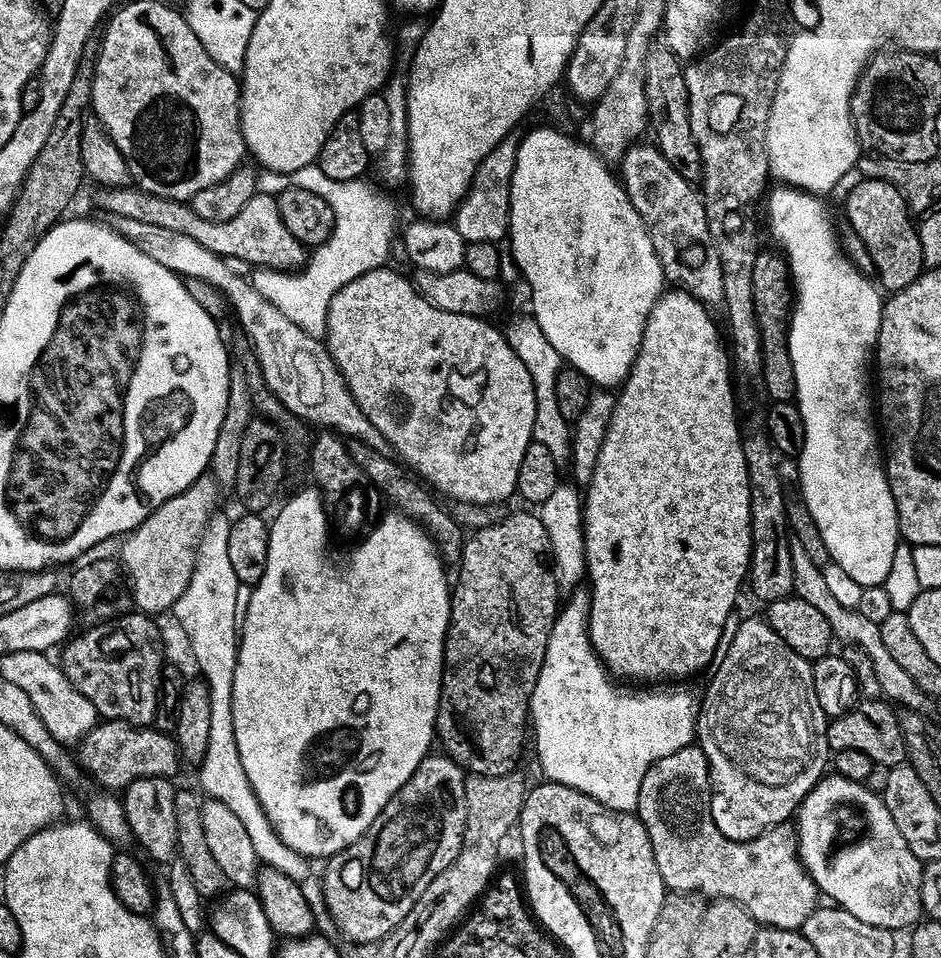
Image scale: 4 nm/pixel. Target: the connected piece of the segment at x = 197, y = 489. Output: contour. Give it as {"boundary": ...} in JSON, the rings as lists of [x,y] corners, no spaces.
{"boundary":[[[211,475],[199,476],[182,494],[155,505],[143,522],[119,541],[121,554],[118,554],[118,560],[123,575],[128,575],[128,584],[136,599],[135,607],[139,611],[157,614],[167,608],[169,611],[178,602],[182,590],[186,590],[190,582],[196,554],[200,551],[200,537],[217,511],[216,503],[220,500],[220,494],[222,488]]]}

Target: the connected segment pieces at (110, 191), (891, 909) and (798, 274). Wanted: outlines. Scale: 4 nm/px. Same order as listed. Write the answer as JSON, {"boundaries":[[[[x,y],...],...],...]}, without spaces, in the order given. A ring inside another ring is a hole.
{"boundaries":[[[[100,186],[97,189],[92,200],[102,211],[113,212],[114,215],[121,216],[124,220],[133,220],[141,226],[166,226],[166,230],[190,234],[190,238],[206,246],[206,250],[233,261],[245,260],[252,264],[251,266],[261,268],[294,270],[306,256],[305,245],[296,240],[290,230],[286,230],[282,214],[278,214],[275,195],[256,193],[255,196],[249,196],[248,201],[231,216],[207,220],[193,210],[191,203],[174,200],[171,196],[158,196],[155,192],[148,192],[139,186]]],[[[835,774],[825,775],[806,794],[794,817],[796,843],[800,853],[800,862],[808,875],[812,877],[817,889],[829,896],[833,905],[844,908],[854,918],[862,918],[870,926],[889,930],[896,928],[911,929],[921,919],[920,906],[920,870],[922,862],[906,846],[906,838],[898,834],[890,810],[886,810],[883,795],[874,793],[868,786],[850,782]],[[852,840],[852,852],[840,852],[844,844]]],[[[776,186],[770,192],[767,193],[768,228],[780,243],[779,251],[790,258],[790,284],[795,296],[797,292],[787,334],[788,353],[796,379],[794,400],[804,423],[804,443],[798,452],[799,491],[826,544],[831,563],[846,570],[861,588],[871,590],[875,584],[876,587],[883,585],[890,574],[892,561],[898,556],[896,543],[902,540],[896,497],[888,484],[881,453],[880,456],[876,453],[876,436],[872,433],[874,400],[868,397],[868,380],[863,372],[880,332],[882,296],[877,285],[871,279],[868,281],[840,253],[836,232],[828,221],[828,212],[819,195],[791,186]]]]}

